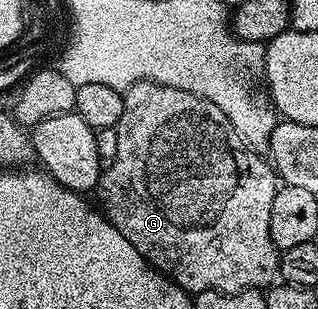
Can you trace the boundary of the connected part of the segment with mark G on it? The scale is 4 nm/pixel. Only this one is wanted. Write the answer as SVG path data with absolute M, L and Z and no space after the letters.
M145 81L133 83L124 92L124 113L120 117L117 129L116 161L109 163L103 170L102 178L98 180L96 196L98 195L99 200L97 199L97 202L110 224L116 229L120 229L120 233L124 233L124 237L128 241L132 241L132 245L136 245L138 252L153 265L155 271L167 275L173 283L191 293L200 291L233 293L266 289L279 278L280 252L272 239L270 226L272 225L272 201L278 192L280 180L273 166L265 158L262 160L258 156L261 154L257 150L251 149L243 143L234 126L228 121L228 117L224 117L224 113L220 113L220 109L216 109L216 105L212 105L212 101L208 101L196 93L188 93L184 89L161 87L159 83Z

